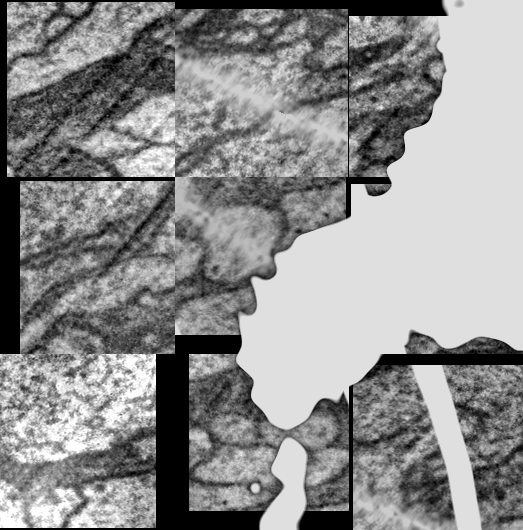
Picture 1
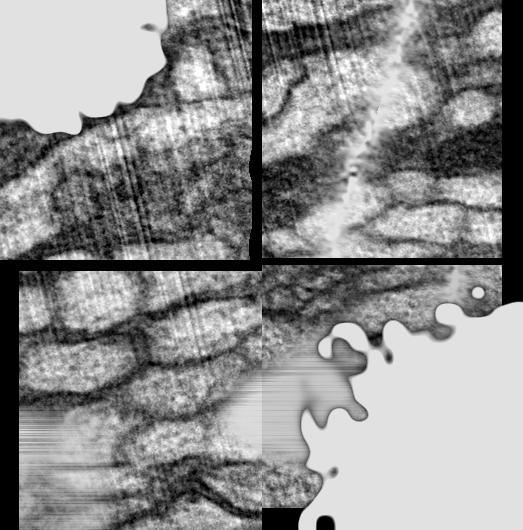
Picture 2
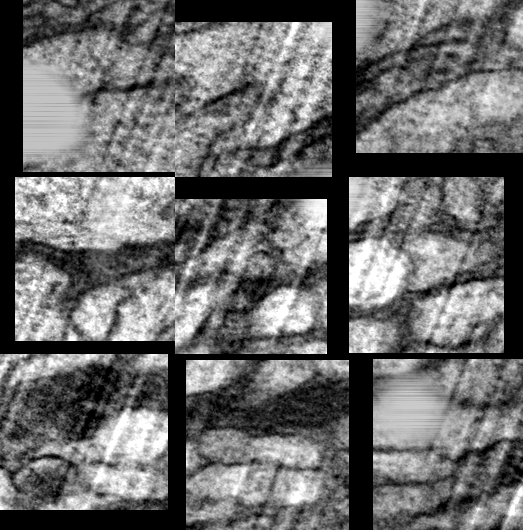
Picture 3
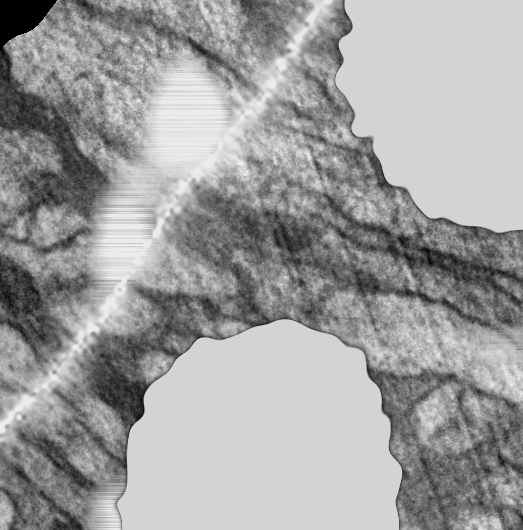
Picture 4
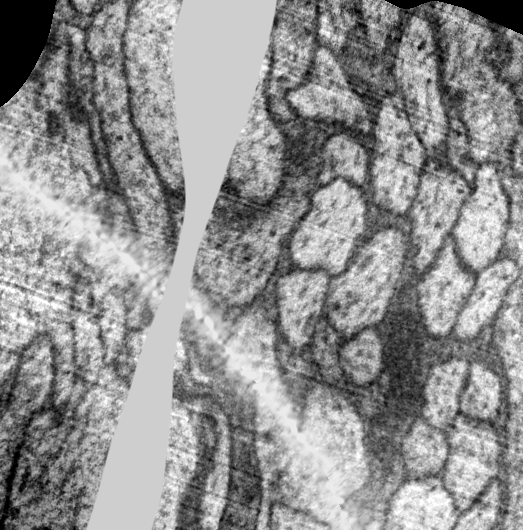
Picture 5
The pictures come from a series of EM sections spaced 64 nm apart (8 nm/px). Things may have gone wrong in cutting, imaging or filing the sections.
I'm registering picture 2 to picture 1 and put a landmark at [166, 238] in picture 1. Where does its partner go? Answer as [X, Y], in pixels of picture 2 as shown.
[176, 89]

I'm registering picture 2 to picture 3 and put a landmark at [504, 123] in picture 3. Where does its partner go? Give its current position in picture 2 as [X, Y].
[171, 156]

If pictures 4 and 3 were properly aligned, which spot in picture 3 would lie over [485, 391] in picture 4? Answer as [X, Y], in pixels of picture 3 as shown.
[507, 125]

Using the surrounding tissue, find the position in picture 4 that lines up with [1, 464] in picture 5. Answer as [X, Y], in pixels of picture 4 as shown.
[209, 39]

